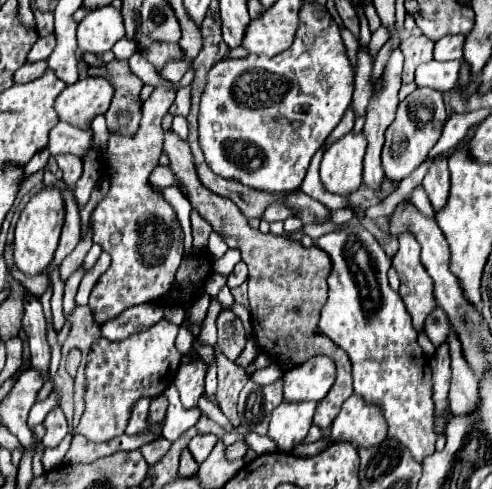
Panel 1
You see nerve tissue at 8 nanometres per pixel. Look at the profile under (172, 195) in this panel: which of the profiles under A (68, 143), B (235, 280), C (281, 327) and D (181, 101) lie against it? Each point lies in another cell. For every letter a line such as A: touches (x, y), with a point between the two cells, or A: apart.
A: apart
B: apart
C: touches (190, 202)
D: apart

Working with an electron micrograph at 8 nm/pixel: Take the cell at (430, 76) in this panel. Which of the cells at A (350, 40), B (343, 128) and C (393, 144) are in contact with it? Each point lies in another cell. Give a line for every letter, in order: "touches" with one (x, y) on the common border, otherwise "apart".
A: apart
B: apart
C: touches (431, 88)

